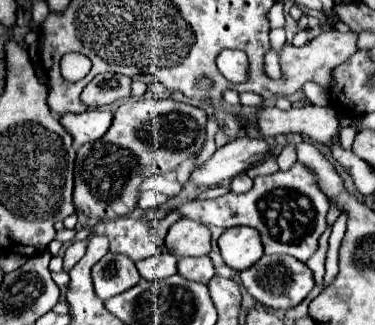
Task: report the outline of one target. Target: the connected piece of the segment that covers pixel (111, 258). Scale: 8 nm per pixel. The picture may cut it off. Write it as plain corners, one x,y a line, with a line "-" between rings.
108,252
100,262
94,264
92,280
98,298
108,300
136,286
140,282
140,274
128,256

